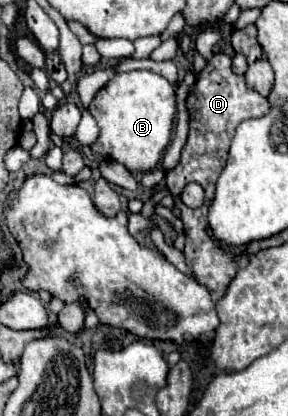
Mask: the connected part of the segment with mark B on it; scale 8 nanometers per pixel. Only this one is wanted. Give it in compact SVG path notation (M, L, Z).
M150 70L120 72L96 94L90 112L100 126L100 138L92 144L92 152L102 158L114 158L130 172L148 172L158 166L170 144L176 92L166 78Z

